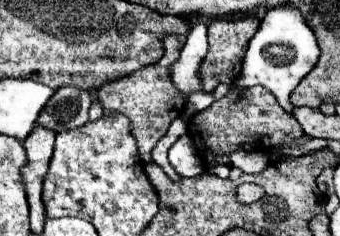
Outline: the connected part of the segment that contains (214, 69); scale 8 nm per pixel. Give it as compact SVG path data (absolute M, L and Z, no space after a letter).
M247 16L247 18L235 18L235 20L213 20L209 24L209 52L201 64L201 72L203 72L203 88L215 90L221 82L223 84L233 84L233 80L239 76L241 72L241 64L245 58L245 52L249 48L249 40L251 36L255 36L259 28L259 18L257 16Z

